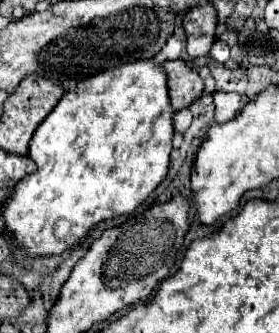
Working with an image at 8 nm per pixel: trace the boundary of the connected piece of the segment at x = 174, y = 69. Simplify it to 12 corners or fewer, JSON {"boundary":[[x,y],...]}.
{"boundary":[[165,61],[175,111],[203,93],[191,61]]}

